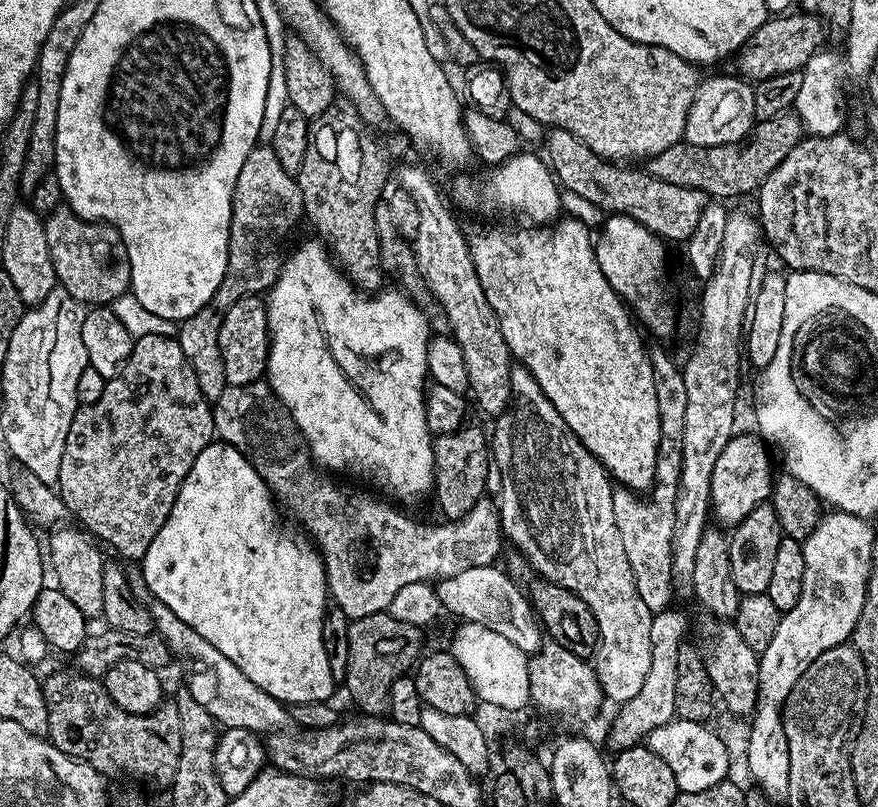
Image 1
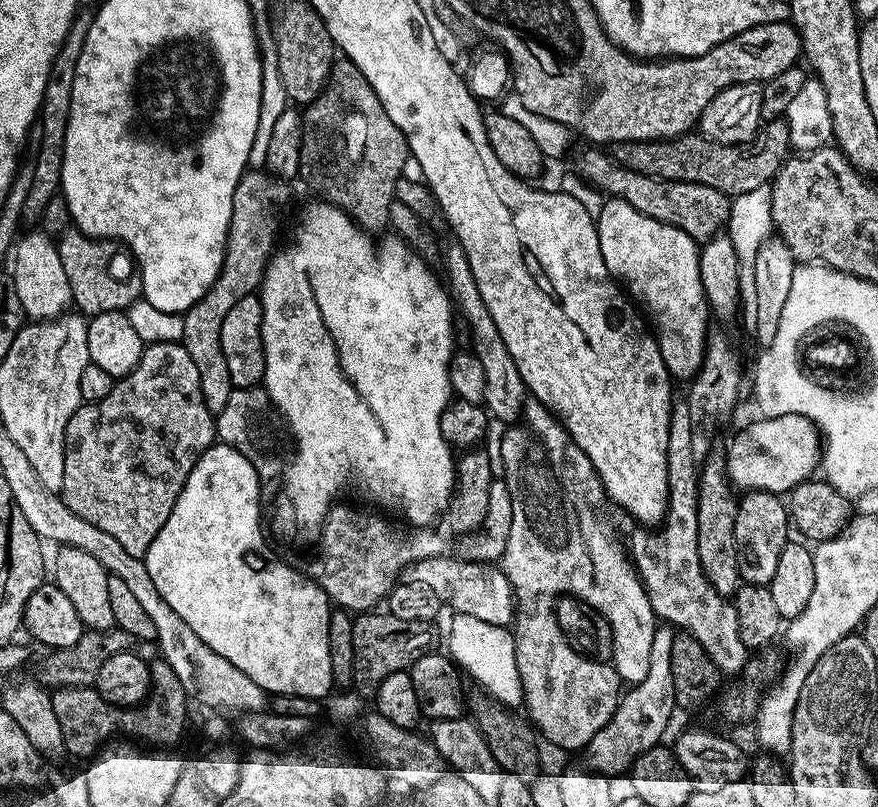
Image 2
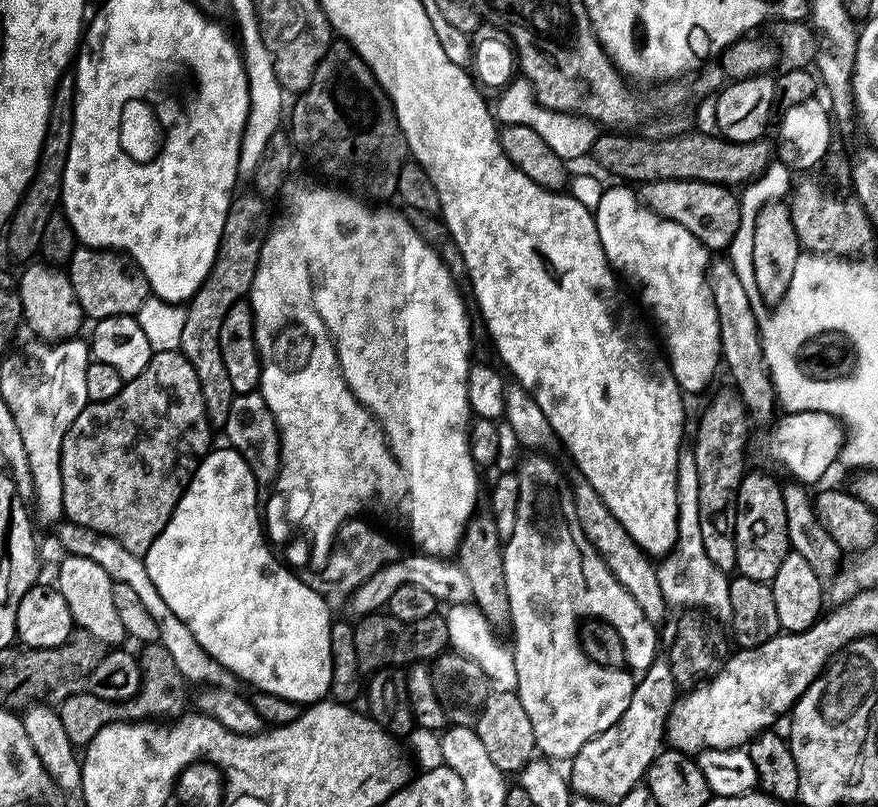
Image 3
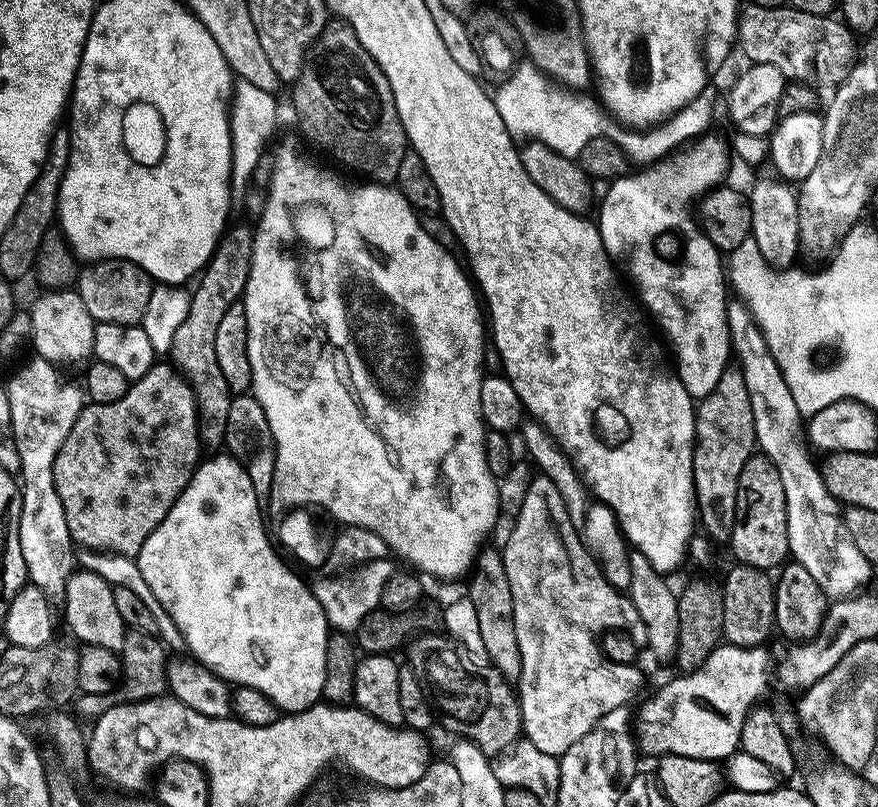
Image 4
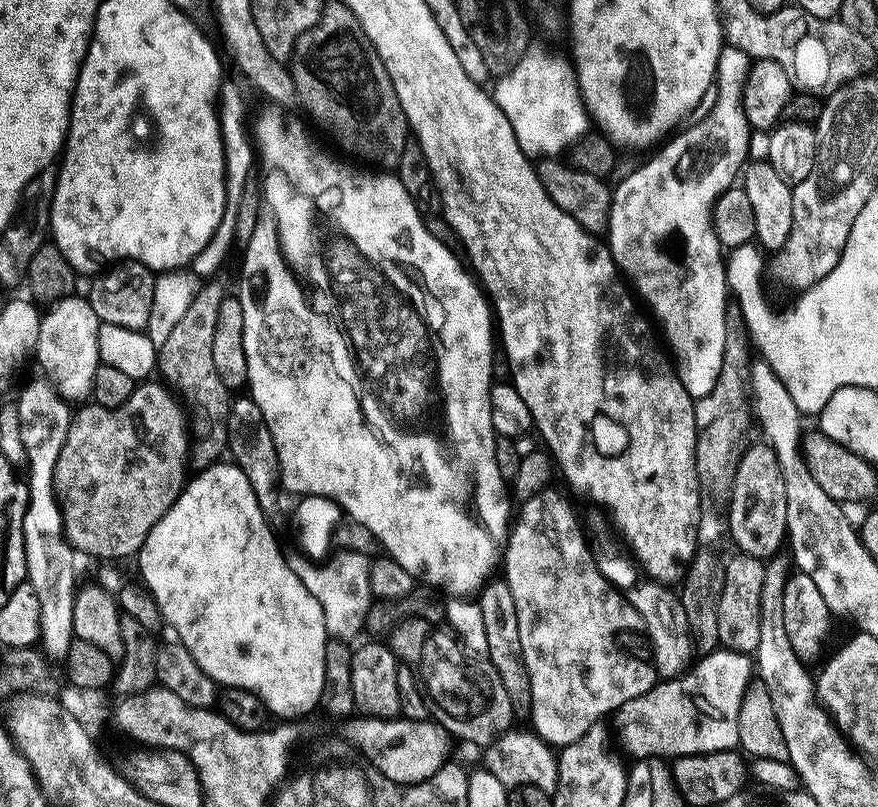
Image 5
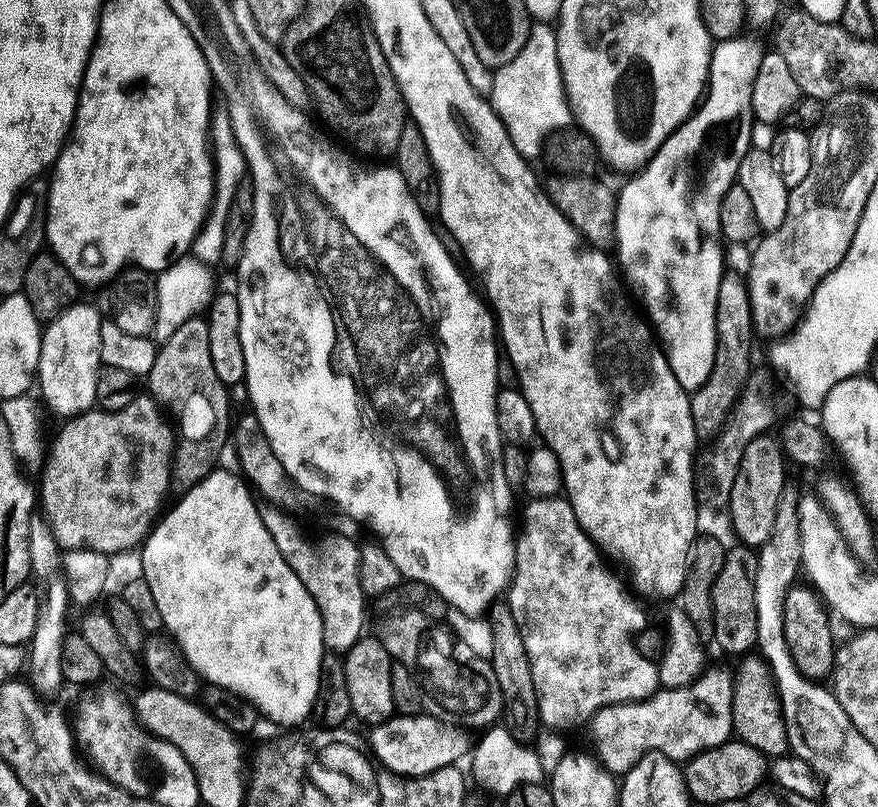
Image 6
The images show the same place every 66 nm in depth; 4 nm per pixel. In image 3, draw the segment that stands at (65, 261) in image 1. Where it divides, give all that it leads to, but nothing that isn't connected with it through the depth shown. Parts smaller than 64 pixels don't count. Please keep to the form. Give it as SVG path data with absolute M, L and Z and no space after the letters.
M77 246L68 259L66 271L69 282L74 286L80 309L92 322L115 316L135 316L142 302L146 302L150 295L146 274L142 274L132 257L111 248Z

